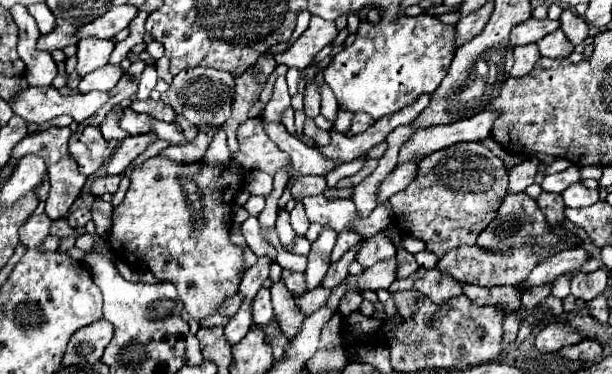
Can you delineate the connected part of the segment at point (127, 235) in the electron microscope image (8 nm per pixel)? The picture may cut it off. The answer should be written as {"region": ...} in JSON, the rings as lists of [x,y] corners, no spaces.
{"region":[[[152,157],[136,167],[130,179],[128,193],[112,215],[112,229],[108,235],[110,251],[122,261],[130,263],[134,269],[148,269],[154,273],[154,277],[174,283],[184,303],[182,317],[186,321],[200,321],[208,315],[214,315],[216,307],[226,297],[232,297],[240,283],[238,273],[242,269],[242,249],[232,245],[228,237],[234,201],[224,195],[224,191],[240,189],[240,177],[232,175],[226,165],[210,167],[206,163],[174,163]]]}

